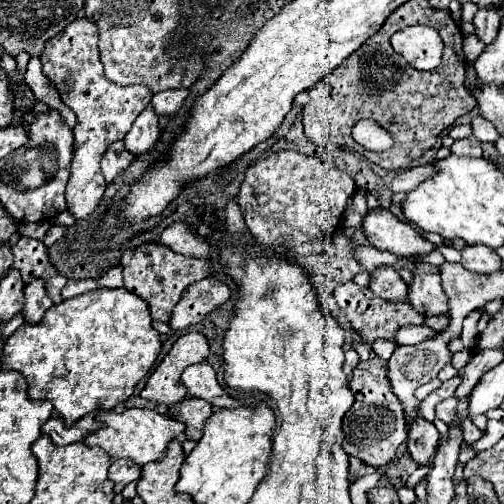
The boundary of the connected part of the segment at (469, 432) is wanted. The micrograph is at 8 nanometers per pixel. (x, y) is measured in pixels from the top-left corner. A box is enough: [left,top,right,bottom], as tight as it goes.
[463,418,483,444]

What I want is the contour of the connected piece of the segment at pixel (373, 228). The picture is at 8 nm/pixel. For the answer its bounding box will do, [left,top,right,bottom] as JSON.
[361,208,435,256]

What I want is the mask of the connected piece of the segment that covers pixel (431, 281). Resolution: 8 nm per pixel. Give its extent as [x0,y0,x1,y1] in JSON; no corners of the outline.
[409,262,447,316]

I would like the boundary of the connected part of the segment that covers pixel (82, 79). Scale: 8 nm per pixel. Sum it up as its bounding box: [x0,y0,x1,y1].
[41,18,151,220]

